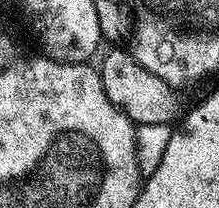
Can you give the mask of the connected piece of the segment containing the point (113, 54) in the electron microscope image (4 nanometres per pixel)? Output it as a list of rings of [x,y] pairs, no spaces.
[[[113,46],[108,50],[110,52],[105,57],[104,55],[100,57],[102,60],[101,64],[99,63],[103,90],[107,98],[111,98],[113,105],[123,110],[123,114],[127,114],[127,118],[133,121],[134,125],[169,123],[172,125],[174,123],[172,120],[177,115],[178,119],[183,112],[181,100],[177,97],[178,89],[165,82],[163,78],[151,74],[151,70],[147,70],[144,64],[140,64],[132,51],[121,46]]]

